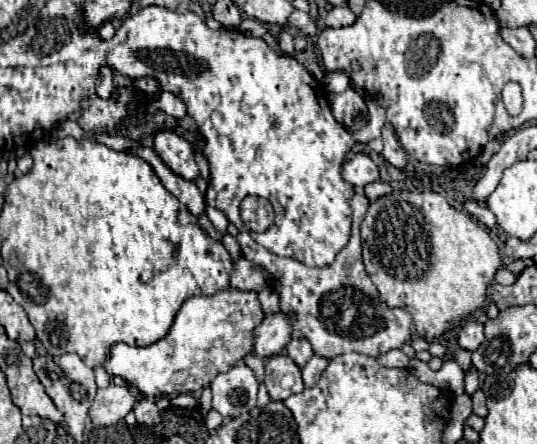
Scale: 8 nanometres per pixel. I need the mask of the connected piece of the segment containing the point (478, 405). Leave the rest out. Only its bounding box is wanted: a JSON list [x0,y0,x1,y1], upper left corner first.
[471,389,487,417]

